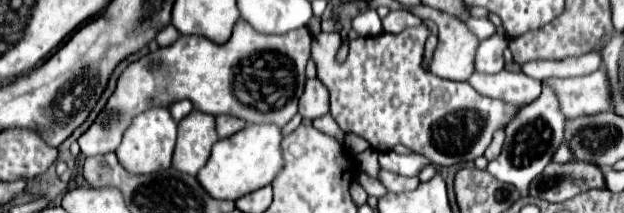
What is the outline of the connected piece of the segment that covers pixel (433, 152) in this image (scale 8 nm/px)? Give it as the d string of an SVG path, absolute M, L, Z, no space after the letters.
M418 25L402 31L398 35L380 33L376 37L358 37L350 41L350 53L344 63L336 59L336 51L342 41L338 33L320 33L312 41L312 57L316 61L318 79L330 91L330 115L336 119L344 133L356 133L364 137L376 151L390 151L394 145L402 143L408 149L426 155L436 167L450 167L456 163L474 161L480 157L492 141L492 135L498 127L506 125L508 119L516 115L516 107L480 95L470 83L446 81L436 75L430 75L422 69L424 43L428 37L428 27Z

